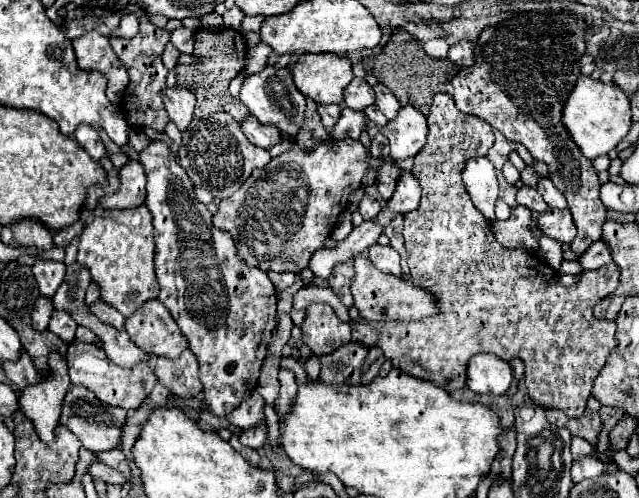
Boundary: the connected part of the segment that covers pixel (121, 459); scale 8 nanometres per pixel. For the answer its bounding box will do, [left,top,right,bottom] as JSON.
[96,448,130,478]

